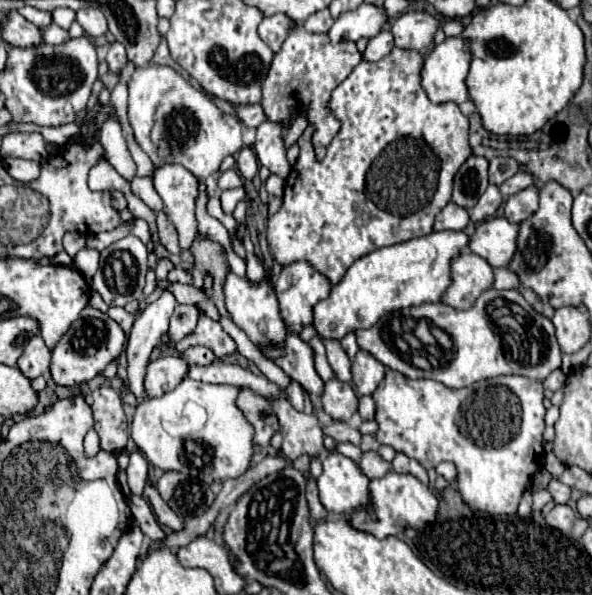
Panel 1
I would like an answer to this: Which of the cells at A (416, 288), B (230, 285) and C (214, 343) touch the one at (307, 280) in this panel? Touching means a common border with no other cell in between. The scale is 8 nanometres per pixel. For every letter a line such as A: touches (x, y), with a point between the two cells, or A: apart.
A: touches (319, 301)
B: touches (278, 303)
C: apart

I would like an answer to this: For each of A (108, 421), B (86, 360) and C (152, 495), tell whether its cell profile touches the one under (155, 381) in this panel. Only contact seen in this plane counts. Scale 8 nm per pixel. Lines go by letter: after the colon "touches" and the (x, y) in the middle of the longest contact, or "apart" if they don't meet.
A: apart
B: apart
C: apart

